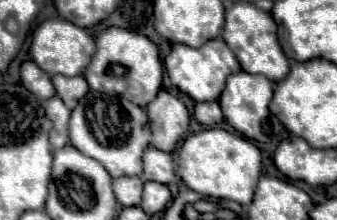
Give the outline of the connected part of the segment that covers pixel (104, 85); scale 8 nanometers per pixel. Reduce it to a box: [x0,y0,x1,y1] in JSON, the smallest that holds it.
[85,27,163,107]

